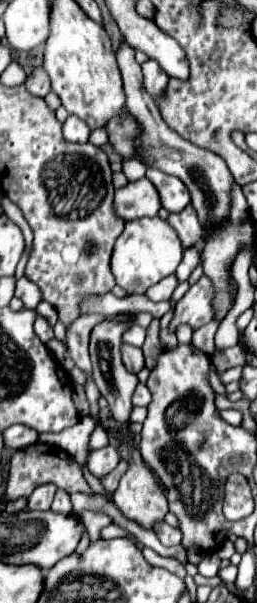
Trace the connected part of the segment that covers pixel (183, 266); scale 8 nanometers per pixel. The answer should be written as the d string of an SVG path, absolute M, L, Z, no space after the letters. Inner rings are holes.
M194 247L186 249L186 251L184 251L184 257L182 257L182 263L180 263L178 269L176 269L176 277L178 277L178 281L186 281L186 279L190 277L190 273L194 271L194 267L198 265L198 261L200 261L198 251L196 251Z

